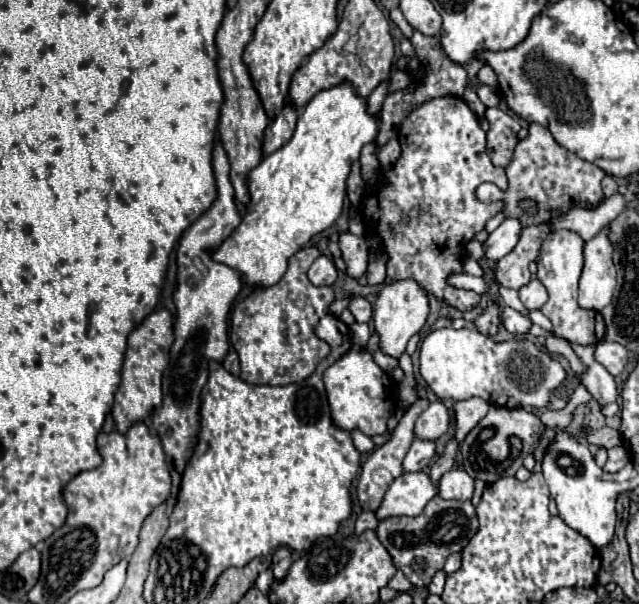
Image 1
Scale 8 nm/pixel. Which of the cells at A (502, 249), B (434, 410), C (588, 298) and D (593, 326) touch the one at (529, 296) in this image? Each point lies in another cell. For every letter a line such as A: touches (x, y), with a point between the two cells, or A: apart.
A: apart
B: apart
C: apart
D: touches (545, 290)

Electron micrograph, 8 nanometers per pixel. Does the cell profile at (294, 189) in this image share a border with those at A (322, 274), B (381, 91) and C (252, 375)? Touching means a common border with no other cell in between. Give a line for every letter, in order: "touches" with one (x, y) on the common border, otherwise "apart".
A: apart
B: touches (368, 108)
C: touches (284, 272)

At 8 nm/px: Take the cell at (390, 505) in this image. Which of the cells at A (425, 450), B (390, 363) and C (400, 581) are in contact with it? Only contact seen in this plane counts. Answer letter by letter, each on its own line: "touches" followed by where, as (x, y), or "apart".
A: touches (415, 471)
B: apart
C: apart

